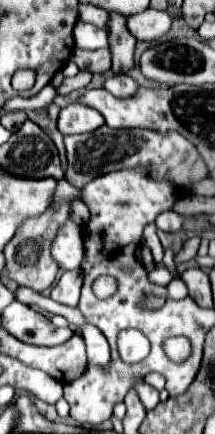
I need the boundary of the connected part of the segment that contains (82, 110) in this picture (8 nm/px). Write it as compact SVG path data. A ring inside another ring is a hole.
M70 103L60 111L58 117L58 129L62 135L90 133L102 125L104 125L104 117L98 111L88 109L86 105L80 103Z

